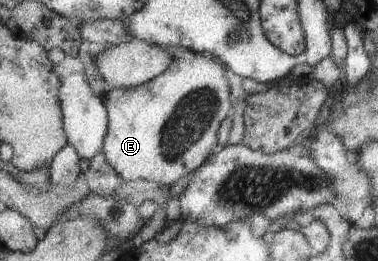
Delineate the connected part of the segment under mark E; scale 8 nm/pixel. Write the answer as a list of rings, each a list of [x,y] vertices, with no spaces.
[[[193,52],[192,55],[189,59],[175,57],[169,69],[149,83],[135,89],[114,89],[102,97],[109,123],[102,151],[124,181],[145,180],[172,186],[181,177],[203,166],[209,155],[219,148],[217,131],[234,107],[231,87],[225,77],[225,71],[229,69],[225,63],[215,62],[201,53]]]

